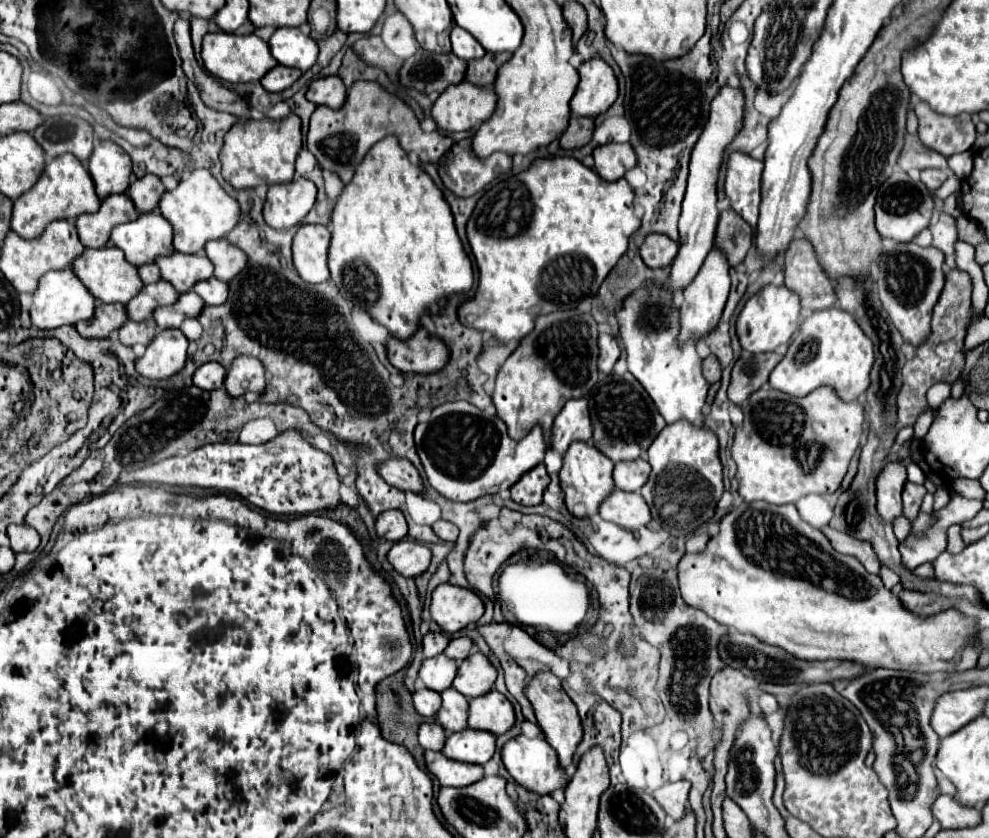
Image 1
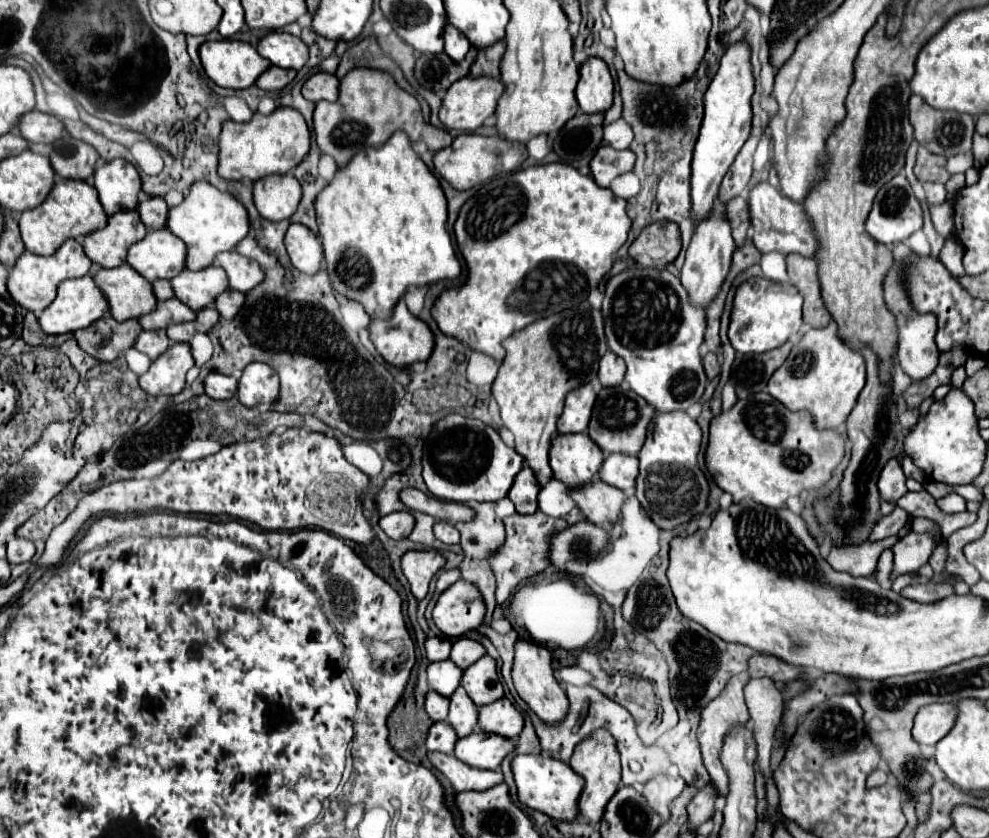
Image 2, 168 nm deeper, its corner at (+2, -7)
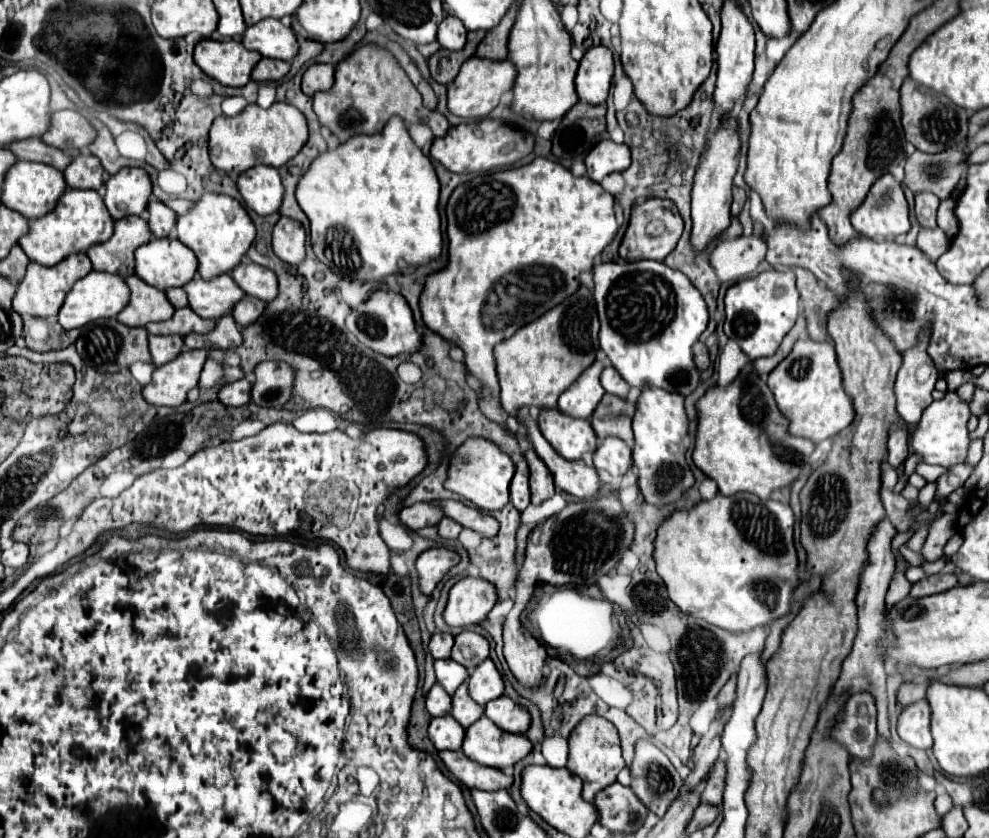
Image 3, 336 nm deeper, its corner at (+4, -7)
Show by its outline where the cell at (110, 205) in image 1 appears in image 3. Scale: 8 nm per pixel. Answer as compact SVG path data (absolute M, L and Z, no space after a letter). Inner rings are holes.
M126 216L116 220L114 236L108 242L96 244L88 250L94 270L122 274L124 278L134 274L134 250L150 242L150 226L140 216Z

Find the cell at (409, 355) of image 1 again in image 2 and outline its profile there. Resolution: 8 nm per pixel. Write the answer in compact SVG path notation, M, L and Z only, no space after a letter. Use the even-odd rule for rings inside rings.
M400 300L396 304L392 320L372 320L368 326L368 332L370 332L370 340L374 342L380 356L394 368L408 368L412 364L426 362L434 350L434 336L432 336L430 328L420 318L416 318L408 312L404 300Z

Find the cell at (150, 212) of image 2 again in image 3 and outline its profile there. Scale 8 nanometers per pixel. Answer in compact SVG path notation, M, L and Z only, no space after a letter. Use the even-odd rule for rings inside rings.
M152 200L148 204L148 222L150 222L150 230L156 238L166 238L174 230L176 212L170 210L166 204L162 204L160 200Z

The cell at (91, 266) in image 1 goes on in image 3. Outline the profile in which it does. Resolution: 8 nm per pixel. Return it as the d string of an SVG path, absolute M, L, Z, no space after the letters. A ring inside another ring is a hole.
M138 276L126 278L130 286L130 304L116 316L122 324L130 328L144 328L150 322L164 322L174 314L174 306L168 302L166 294L146 282L142 282Z

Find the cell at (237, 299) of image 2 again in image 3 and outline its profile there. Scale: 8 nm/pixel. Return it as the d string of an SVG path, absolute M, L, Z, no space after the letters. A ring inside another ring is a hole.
M246 296L244 300L240 300L234 310L232 316L240 326L250 326L250 322L254 322L256 318L262 316L262 310L266 310L266 302L258 300L258 298L250 298Z

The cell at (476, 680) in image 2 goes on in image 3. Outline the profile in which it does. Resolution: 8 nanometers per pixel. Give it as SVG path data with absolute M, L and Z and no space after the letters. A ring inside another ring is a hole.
M490 658L472 670L468 686L470 686L470 696L482 706L504 694L504 680Z

